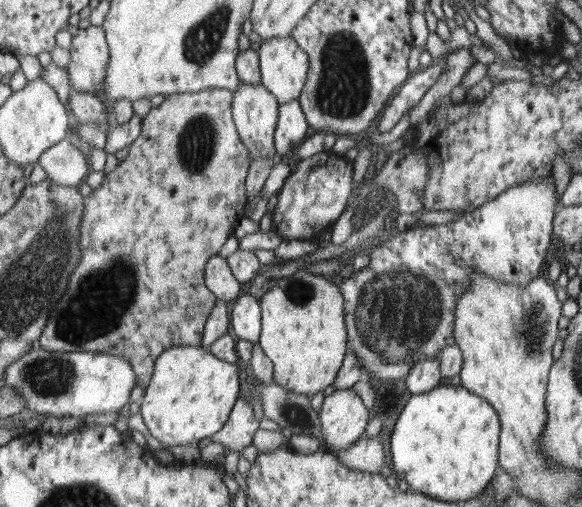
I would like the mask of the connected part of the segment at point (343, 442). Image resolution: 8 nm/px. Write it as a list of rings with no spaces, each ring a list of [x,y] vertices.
[[[353,388],[338,389],[326,396],[319,415],[325,448],[334,451],[352,447],[368,425],[368,411]]]

